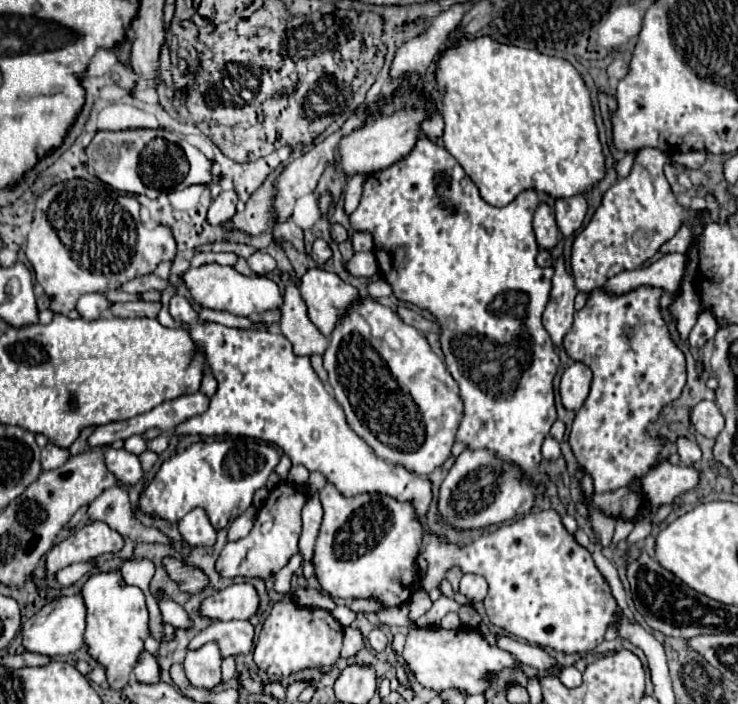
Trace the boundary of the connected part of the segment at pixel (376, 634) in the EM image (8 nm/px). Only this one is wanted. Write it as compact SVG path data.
M377 628L377 630L373 630L373 632L369 634L369 642L371 642L371 648L373 648L373 650L377 650L377 652L381 652L381 650L389 644L387 636L385 636L383 632L379 632L379 628Z

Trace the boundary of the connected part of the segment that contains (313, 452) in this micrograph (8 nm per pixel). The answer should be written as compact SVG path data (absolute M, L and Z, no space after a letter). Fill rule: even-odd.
M173 296L169 314L177 322L185 322L191 338L205 350L207 364L219 382L207 412L189 418L177 426L179 434L201 436L249 436L279 446L293 464L319 470L327 482L335 484L345 496L363 492L381 492L397 500L411 500L423 520L431 502L431 482L393 466L373 454L373 450L349 428L337 400L325 392L323 382L311 368L309 358L295 356L283 334L269 330L237 330L213 322L199 320L191 302Z

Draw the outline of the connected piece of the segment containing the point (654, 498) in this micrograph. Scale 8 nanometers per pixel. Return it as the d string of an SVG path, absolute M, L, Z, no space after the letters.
M663 460L647 476L643 476L641 482L647 500L653 506L663 506L677 500L683 492L695 488L699 474L691 466L671 466L667 460Z

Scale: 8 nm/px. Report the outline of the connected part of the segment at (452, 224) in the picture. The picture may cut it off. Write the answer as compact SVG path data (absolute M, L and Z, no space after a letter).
M421 136L415 142L415 148L405 158L401 158L395 164L391 164L389 168L379 170L379 172L373 172L373 174L369 174L365 178L361 202L359 202L357 210L349 216L353 230L365 230L365 232L353 232L351 234L353 250L355 252L371 250L373 248L373 240L375 240L375 248L373 250L375 250L377 262L379 262L379 272L393 286L393 294L399 300L405 300L409 304L415 304L415 306L423 308L423 310L429 310L435 318L439 318L439 324L443 328L439 340L441 340L441 346L443 346L445 364L447 364L451 376L455 378L455 382L459 384L459 396L461 396L461 400L465 404L463 418L461 418L461 424L457 428L455 440L457 442L463 442L471 450L475 450L475 448L491 450L497 458L515 464L525 478L529 478L531 472L539 466L539 462L541 462L541 444L543 444L543 440L545 440L551 424L557 420L555 400L553 400L553 378L555 378L557 368L559 368L559 356L557 356L557 350L553 348L553 342L551 342L547 330L541 324L541 314L543 314L543 310L547 306L549 292L551 292L553 268L541 268L535 262L535 256L539 252L539 246L537 246L535 234L531 230L531 220L533 220L533 214L535 214L535 208L537 206L539 206L539 198L537 198L537 192L535 190L523 190L511 204L507 204L503 208L497 208L497 206L487 204L479 196L479 190L473 184L473 180L459 166L459 162L443 146L431 142L427 136Z

